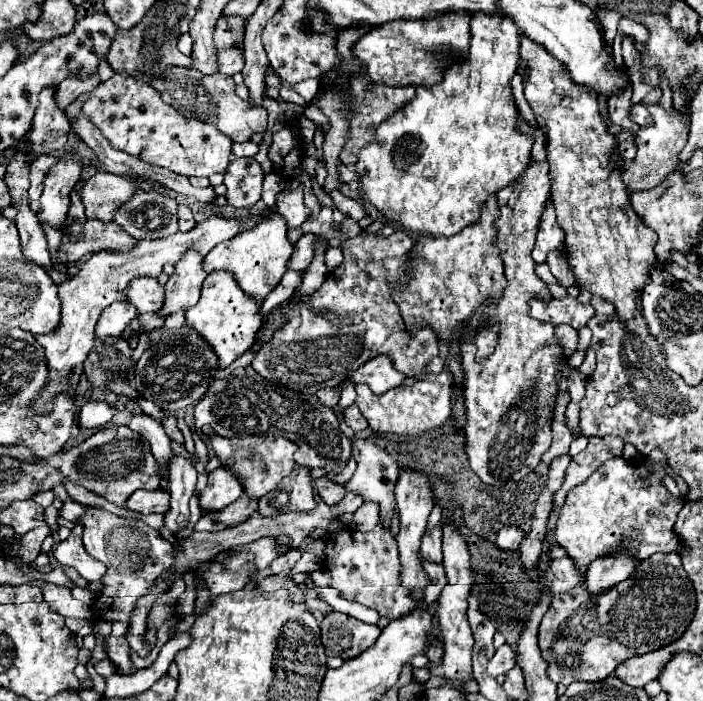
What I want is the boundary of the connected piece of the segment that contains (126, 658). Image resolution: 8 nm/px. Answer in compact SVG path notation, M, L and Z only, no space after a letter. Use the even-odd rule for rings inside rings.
M127 634L115 638L115 636L107 636L107 656L109 660L115 664L115 668L123 674L133 674L137 672L135 664L131 662L131 648L127 642Z

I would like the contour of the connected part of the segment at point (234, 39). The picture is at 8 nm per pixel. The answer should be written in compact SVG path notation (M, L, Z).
M219 18L217 26L215 26L215 34L213 34L217 50L241 46L241 42L245 38L243 24L245 22L241 18Z

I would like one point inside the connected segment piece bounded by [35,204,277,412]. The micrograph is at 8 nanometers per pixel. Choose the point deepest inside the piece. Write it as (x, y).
(102, 279)

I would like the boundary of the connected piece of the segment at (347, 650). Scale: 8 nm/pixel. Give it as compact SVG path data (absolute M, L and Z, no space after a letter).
M331 610L321 620L321 640L327 656L339 656L343 660L355 658L373 646L379 636L379 628L365 624L349 614Z

